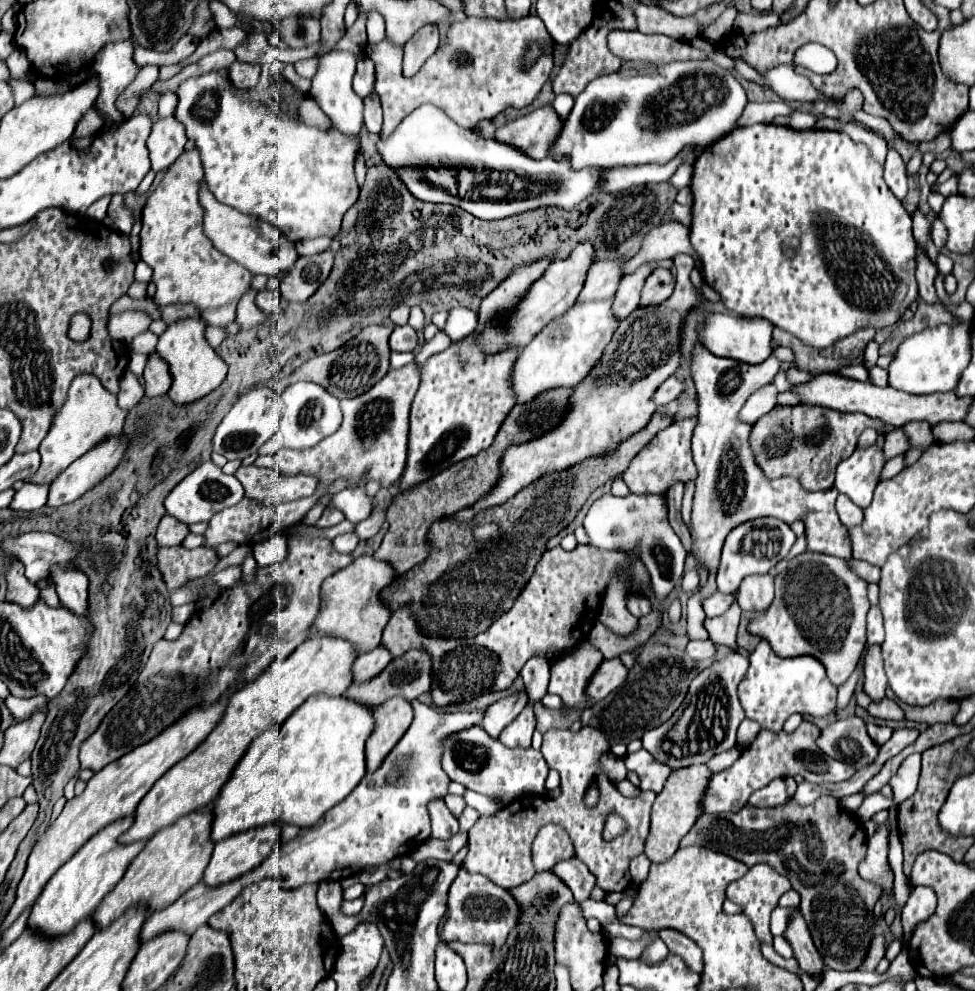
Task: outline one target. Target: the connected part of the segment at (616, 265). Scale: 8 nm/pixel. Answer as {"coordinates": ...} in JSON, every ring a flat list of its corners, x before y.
{"coordinates":[[596,261,592,263,584,289,580,291,576,303,592,301,592,299,612,299,618,283,622,279,622,267,624,261]]}

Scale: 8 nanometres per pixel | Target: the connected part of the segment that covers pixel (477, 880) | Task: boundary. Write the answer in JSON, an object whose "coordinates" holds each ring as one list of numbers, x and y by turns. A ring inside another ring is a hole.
{"coordinates":[[460,869,458,877,450,885,448,911,440,921,440,939,502,947,512,927,516,927,520,915,522,915,522,907,520,903,516,903,516,897,508,889,494,885,484,875,472,875]]}

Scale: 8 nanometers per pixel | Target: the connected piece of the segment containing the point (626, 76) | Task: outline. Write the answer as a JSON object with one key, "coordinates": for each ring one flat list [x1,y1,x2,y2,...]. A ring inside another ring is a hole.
{"coordinates":[[710,59,698,61,680,61,670,65,646,65,640,69,622,67,612,75,596,77,588,87,576,97,574,109,564,123,564,129,558,141,552,147,556,157,570,155,572,167,624,167,624,165,642,165,642,163,668,163,674,159,686,145,696,143,698,147,708,147,722,135,726,135,738,123,746,107,746,91,738,79,714,65],[698,105,706,107,698,113]]}

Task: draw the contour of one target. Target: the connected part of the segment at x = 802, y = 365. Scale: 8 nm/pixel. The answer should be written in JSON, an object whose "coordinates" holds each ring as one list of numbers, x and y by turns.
{"coordinates":[[774,327,772,337,778,345,790,347,794,351,794,361,800,371,818,375,826,371,840,371,846,365,860,365,864,359,864,347,874,337,874,329,860,329,854,335,848,335,850,339,844,337,832,347,822,351,814,351,814,347,806,347,794,335,788,335,788,331,780,331,778,327]]}

